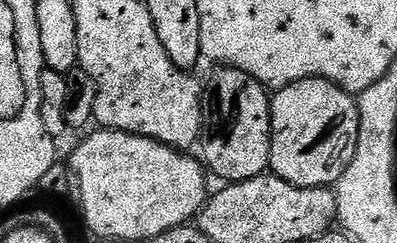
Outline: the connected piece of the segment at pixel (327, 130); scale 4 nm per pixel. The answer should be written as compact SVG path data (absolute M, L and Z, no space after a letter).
M311 76L308 80L299 80L293 84L288 84L285 88L279 89L271 97L272 101L272 141L270 142L270 165L271 175L282 178L299 188L327 188L335 185L340 176L350 166L354 158L354 150L358 146L358 130L360 129L360 110L357 101L349 93L343 92L337 84L332 84L328 80L320 80L316 76Z

